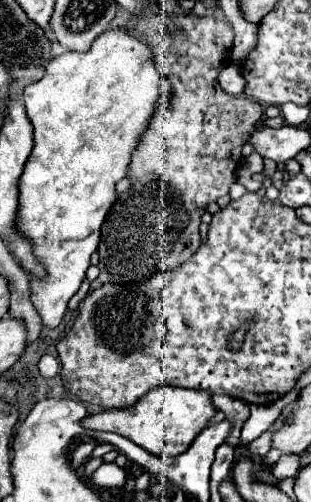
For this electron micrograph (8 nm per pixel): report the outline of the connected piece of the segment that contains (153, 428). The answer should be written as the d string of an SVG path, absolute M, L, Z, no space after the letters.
M158 386L158 388L150 390L146 396L142 396L130 408L102 410L92 416L86 416L82 420L82 426L90 428L90 430L116 432L120 436L126 436L128 440L132 440L134 444L142 446L144 450L148 450L152 454L178 456L192 444L196 434L206 428L206 424L212 416L214 416L214 406L212 406L210 394L200 392L200 390Z

